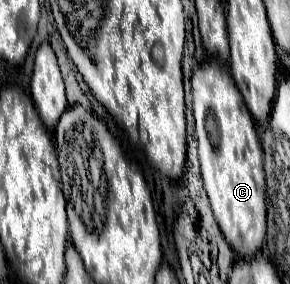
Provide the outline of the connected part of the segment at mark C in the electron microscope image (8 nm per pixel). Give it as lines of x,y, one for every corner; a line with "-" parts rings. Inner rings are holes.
212,61
206,69
202,67
194,69
192,97
194,97
194,123
196,123
202,181
212,205
212,213
232,251
244,259
254,257
266,241
266,183
264,183
262,147
254,129
254,121
244,105
240,91
232,83
230,73
226,73
226,69
218,61

